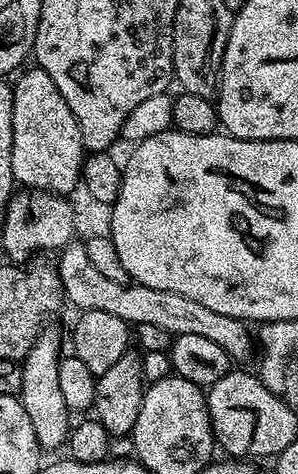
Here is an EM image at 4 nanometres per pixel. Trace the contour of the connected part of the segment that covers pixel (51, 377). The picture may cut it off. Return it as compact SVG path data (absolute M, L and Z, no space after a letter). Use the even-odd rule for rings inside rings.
M52 330L39 333L33 342L29 354L21 362L21 394L19 400L25 406L25 414L29 414L29 423L33 426L33 434L37 434L40 449L62 449L73 427L72 413L65 406L65 398L61 395L61 385L57 379L57 370L61 359L59 352L59 336Z

